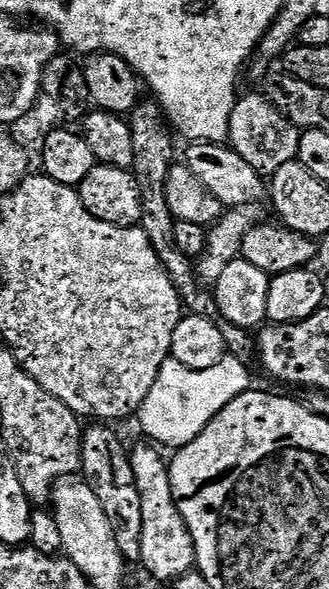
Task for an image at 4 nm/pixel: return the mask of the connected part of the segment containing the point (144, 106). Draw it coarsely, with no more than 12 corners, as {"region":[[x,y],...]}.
{"region":[[158,100],[129,115],[141,227],[194,316],[217,323],[230,356],[256,338],[223,317],[196,262],[177,251],[165,179],[176,138]]}

